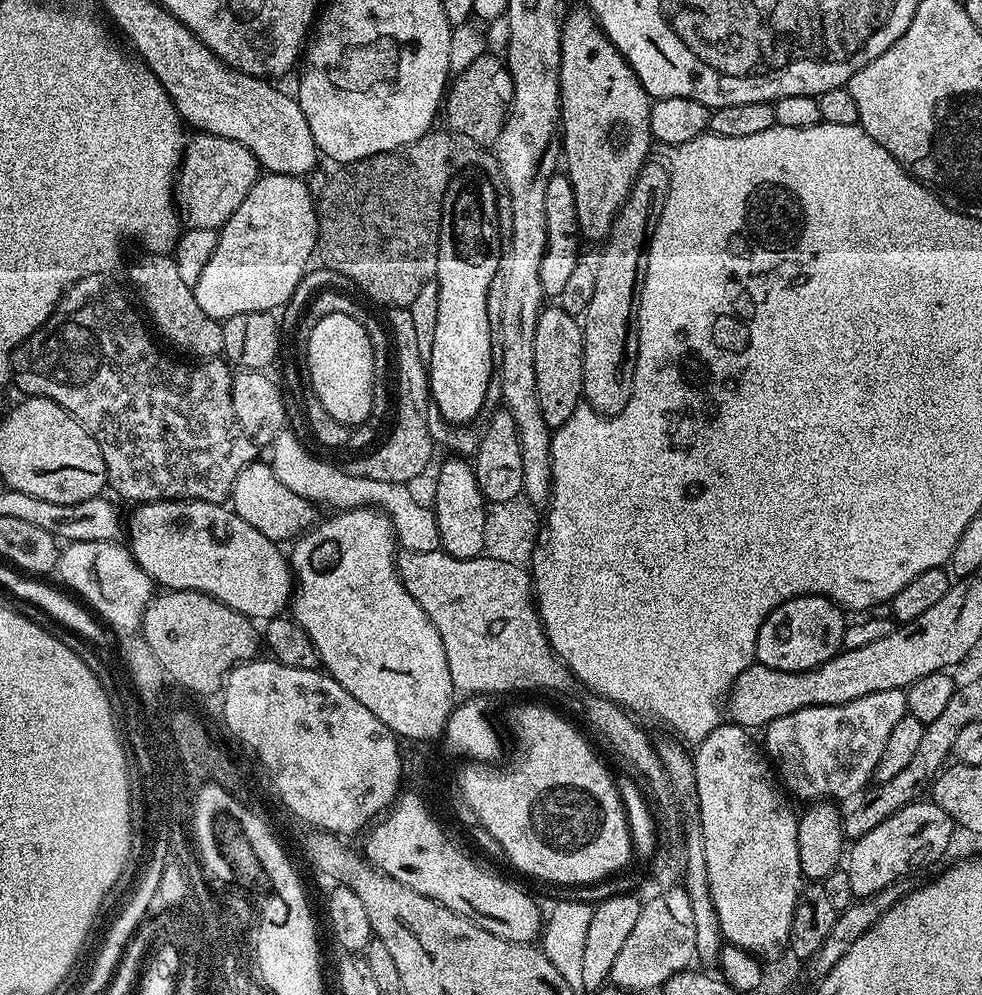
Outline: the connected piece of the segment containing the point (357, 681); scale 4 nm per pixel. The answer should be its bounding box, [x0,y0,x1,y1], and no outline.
[290,508,454,741]

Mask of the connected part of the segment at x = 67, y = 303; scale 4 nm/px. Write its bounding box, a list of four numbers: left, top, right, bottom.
[11,272,258,504]

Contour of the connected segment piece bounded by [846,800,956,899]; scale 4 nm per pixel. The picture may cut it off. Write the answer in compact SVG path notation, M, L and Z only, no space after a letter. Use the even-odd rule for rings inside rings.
M931 800L907 804L869 833L853 841L846 854L846 869L852 892L864 899L895 885L902 876L922 864L940 857L948 848L956 825L941 807Z

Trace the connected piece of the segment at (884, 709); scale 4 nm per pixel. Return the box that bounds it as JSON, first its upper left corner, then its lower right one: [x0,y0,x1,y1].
[762,688,908,802]

